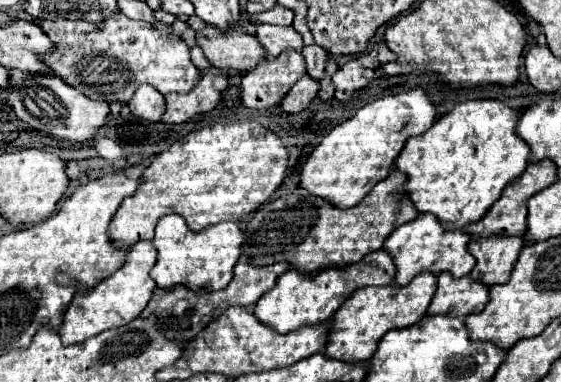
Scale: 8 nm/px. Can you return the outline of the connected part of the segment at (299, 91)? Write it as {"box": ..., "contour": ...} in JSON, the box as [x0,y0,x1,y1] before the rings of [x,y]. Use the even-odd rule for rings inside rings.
{"box":[280,75,320,113],"contour":[[[308,75],[300,77],[300,81],[296,81],[296,85],[292,85],[292,89],[288,91],[288,95],[280,103],[282,111],[286,111],[286,113],[300,113],[302,109],[308,107],[308,101],[314,99],[316,89],[320,89],[318,81],[314,81]]]}

